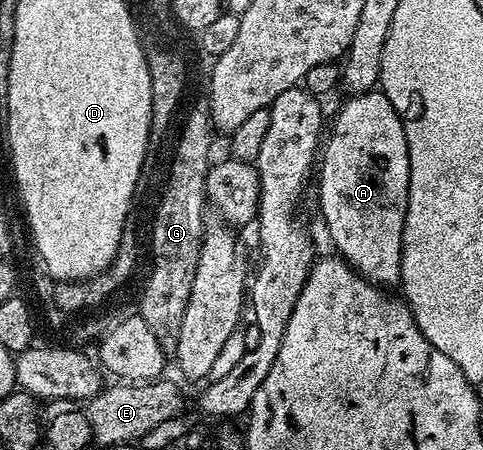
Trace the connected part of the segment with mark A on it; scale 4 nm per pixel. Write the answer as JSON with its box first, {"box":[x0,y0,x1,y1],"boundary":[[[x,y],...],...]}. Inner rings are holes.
{"box":[318,90,410,285],"boundary":[[[381,90],[360,92],[349,99],[334,125],[329,125],[320,152],[318,208],[331,242],[338,247],[337,255],[371,284],[397,285],[402,278],[402,235],[410,181],[404,126]]]}

